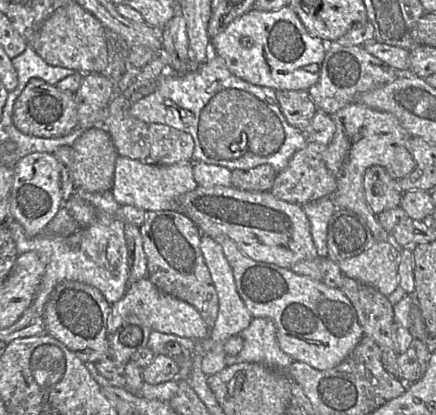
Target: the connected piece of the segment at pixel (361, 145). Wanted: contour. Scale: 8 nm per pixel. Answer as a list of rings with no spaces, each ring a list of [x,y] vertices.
[[[358,102],[338,110],[331,117],[336,130],[333,139],[327,145],[324,161],[337,183],[332,195],[333,203],[336,209],[349,209],[361,215],[375,241],[391,241],[390,234],[379,223],[366,202],[364,173],[369,167],[381,166],[395,180],[408,176],[415,169],[415,161],[408,148],[408,141],[413,136],[410,136],[393,114],[372,109]]]

